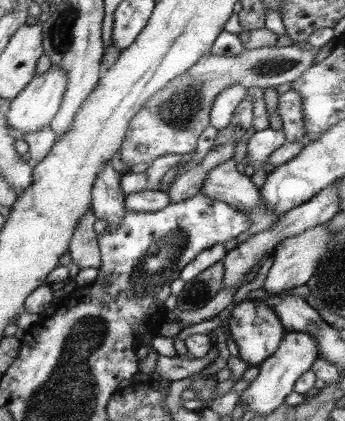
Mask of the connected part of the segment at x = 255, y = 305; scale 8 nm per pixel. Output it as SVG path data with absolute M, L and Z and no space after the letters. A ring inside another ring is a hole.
M244 299L238 306L234 306L226 324L238 346L240 359L251 366L266 362L282 345L288 332L272 305L262 299Z

